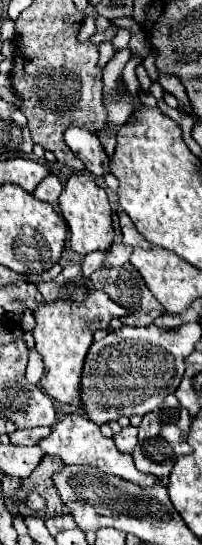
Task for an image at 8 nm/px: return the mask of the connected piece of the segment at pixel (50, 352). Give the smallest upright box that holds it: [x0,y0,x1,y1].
[35,290,129,406]

